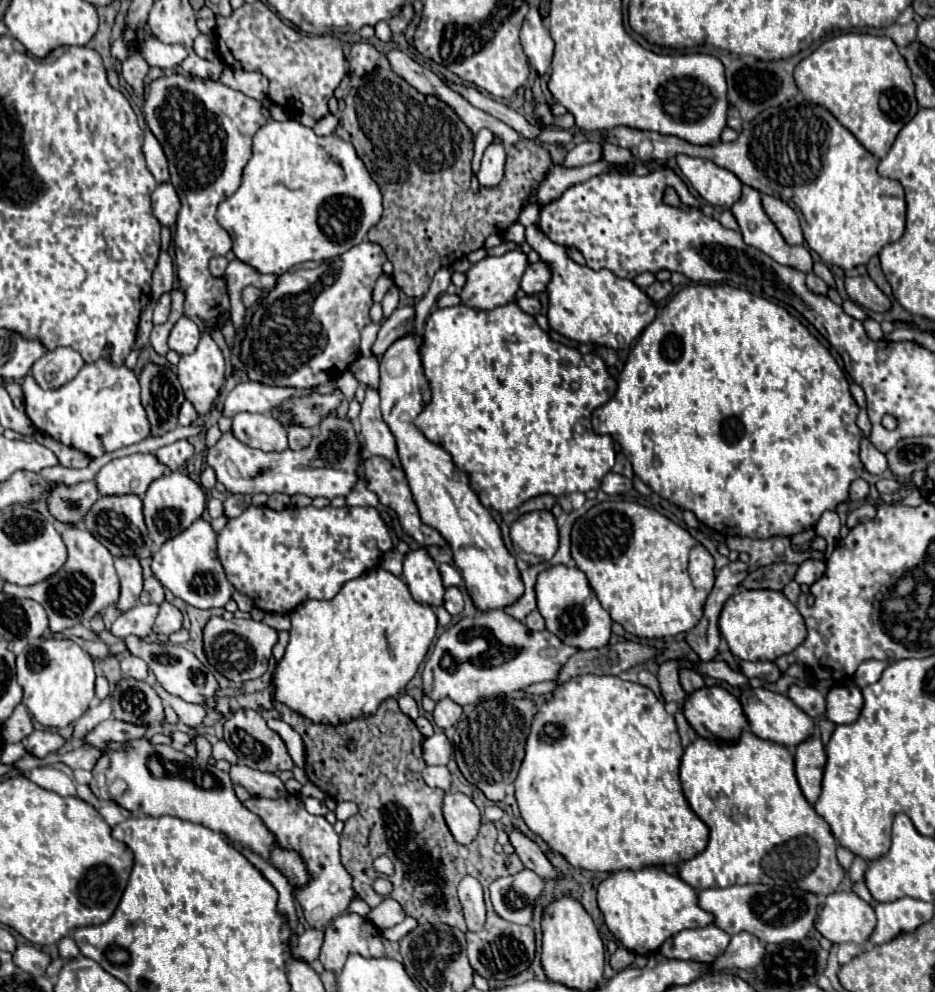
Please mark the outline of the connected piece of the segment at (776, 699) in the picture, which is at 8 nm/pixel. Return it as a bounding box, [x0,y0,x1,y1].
[740,688,816,748]

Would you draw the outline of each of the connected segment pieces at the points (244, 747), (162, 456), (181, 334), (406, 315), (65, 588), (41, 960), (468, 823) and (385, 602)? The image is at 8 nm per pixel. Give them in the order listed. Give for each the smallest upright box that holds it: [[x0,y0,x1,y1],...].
[[224,710,294,772],[154,440,194,470],[168,316,200,356],[372,306,414,358],[4,526,120,634],[12,944,50,976],[444,794,480,846],[276,566,436,724]]

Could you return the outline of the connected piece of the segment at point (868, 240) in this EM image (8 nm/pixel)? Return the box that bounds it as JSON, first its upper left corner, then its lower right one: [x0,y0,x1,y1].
[604,96,906,270]

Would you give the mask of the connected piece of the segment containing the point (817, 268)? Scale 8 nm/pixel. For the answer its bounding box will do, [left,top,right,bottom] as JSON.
[814,262,836,288]

